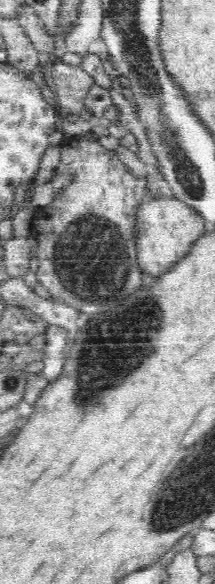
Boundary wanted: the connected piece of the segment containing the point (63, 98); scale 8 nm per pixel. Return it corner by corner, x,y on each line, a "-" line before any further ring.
64,62
46,70
54,82
55,103
60,116
78,115
85,108
86,95
93,87
94,79
82,67
73,67

